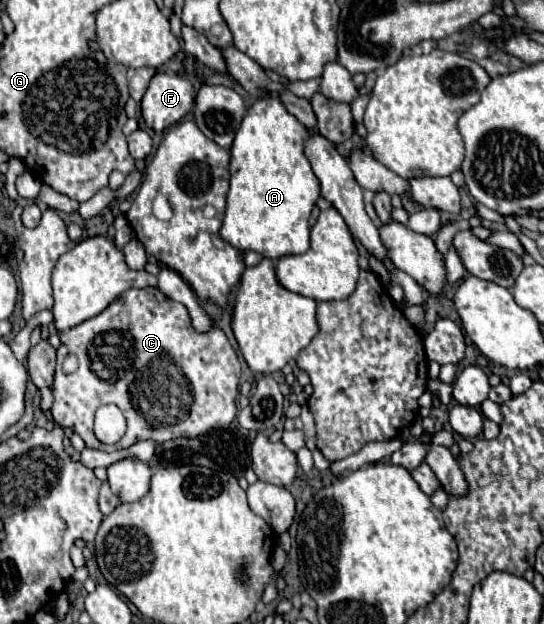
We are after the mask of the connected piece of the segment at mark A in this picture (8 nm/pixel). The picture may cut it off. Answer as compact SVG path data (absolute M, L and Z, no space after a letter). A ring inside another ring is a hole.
M259 98L243 118L231 146L231 188L227 192L227 210L221 238L237 250L253 250L265 258L277 260L287 254L303 254L309 248L309 214L319 198L319 180L303 154L303 142L309 136L307 128L291 116L275 98Z

